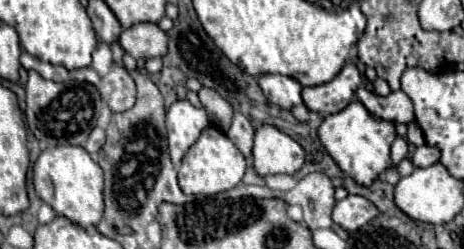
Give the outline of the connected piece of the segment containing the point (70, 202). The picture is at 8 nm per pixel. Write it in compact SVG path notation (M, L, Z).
M57 145L45 149L33 165L33 185L41 201L49 203L57 215L67 217L83 229L97 225L103 217L103 171L83 147Z

